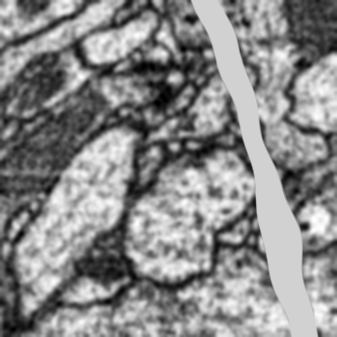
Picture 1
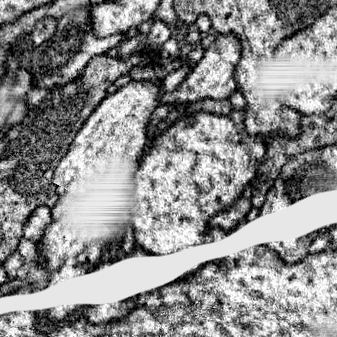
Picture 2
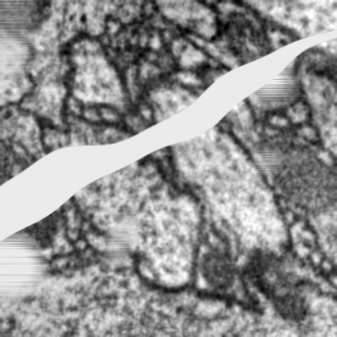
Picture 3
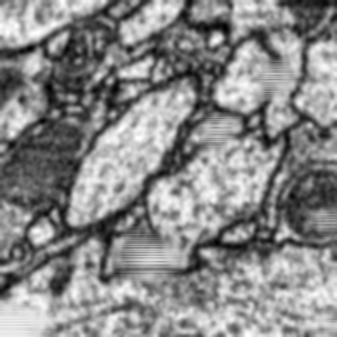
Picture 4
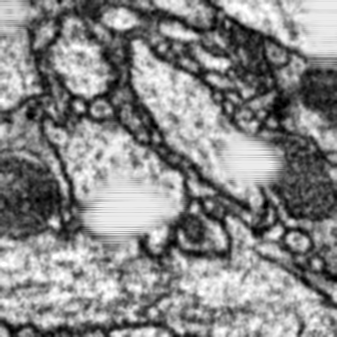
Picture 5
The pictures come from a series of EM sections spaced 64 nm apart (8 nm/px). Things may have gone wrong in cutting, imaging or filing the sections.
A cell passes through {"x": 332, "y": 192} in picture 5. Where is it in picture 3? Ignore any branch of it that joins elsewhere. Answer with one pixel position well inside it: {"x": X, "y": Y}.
{"x": 296, "y": 169}

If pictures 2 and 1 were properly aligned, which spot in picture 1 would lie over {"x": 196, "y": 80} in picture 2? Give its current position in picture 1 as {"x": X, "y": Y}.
{"x": 196, "y": 111}

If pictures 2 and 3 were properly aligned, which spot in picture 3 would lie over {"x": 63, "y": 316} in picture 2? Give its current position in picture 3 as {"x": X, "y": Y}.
{"x": 289, "y": 310}

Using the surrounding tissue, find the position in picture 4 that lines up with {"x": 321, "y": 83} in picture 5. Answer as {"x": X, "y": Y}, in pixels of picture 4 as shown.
{"x": 15, "y": 72}

